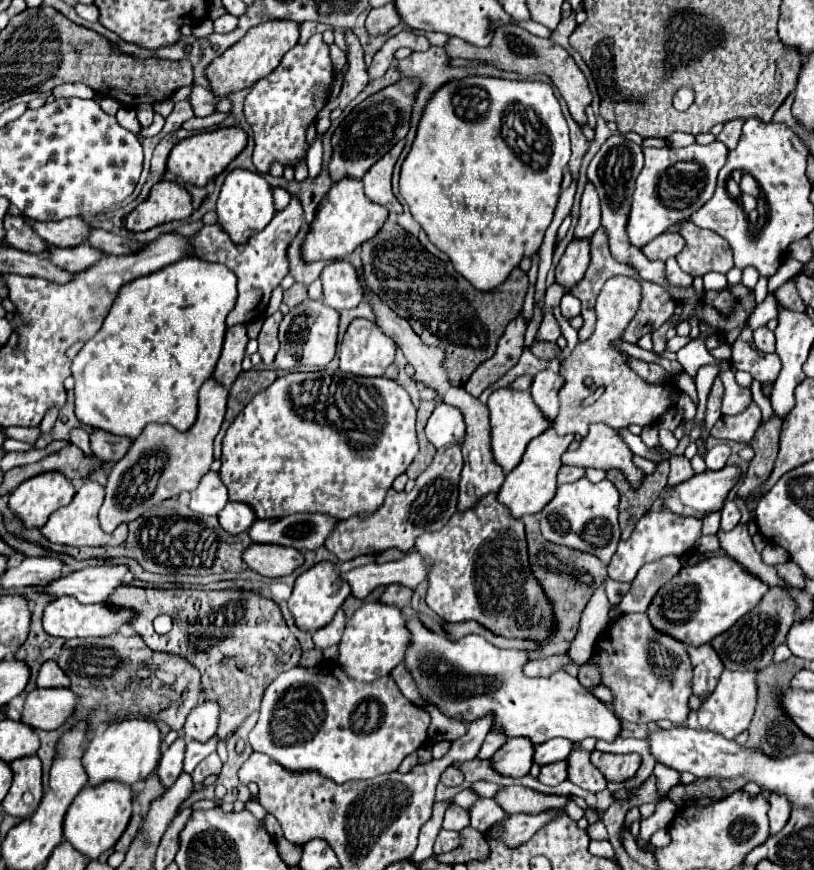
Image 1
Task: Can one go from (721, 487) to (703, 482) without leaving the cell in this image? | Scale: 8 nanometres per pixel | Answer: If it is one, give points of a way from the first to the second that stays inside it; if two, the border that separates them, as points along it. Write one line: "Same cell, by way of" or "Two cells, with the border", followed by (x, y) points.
Same cell, by way of (712, 488)

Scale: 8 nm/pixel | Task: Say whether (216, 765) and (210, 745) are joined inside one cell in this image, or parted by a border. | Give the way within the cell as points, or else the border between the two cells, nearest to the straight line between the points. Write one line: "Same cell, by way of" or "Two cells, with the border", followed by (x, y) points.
Two cells, with the border (191, 774), (192, 771), (194, 771), (194, 769), (202, 760), (204, 760), (210, 754), (212, 754)

